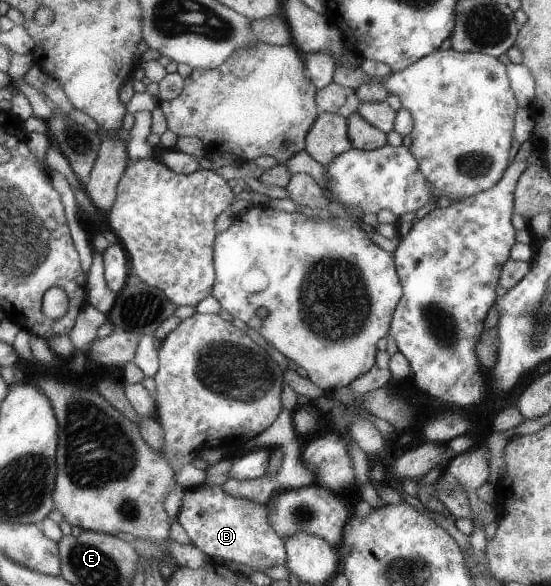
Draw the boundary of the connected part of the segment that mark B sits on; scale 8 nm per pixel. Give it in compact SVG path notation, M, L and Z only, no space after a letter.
M201 484L186 491L177 521L186 527L192 543L202 549L210 561L232 561L257 568L285 566L288 560L286 540L271 523L269 511L265 504L227 493L223 486Z

